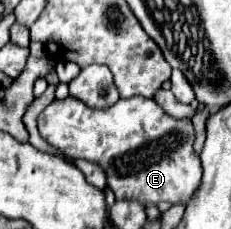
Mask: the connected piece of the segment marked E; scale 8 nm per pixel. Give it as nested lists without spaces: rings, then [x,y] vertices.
[[[72,97],[64,101],[54,99],[40,113],[38,129],[42,139],[64,155],[100,163],[116,199],[136,199],[142,205],[158,205],[160,201],[188,205],[188,199],[192,199],[192,193],[200,185],[202,165],[192,151],[192,123],[168,117],[154,99],[120,99],[116,105],[108,107],[108,111],[88,109],[82,101]]]

